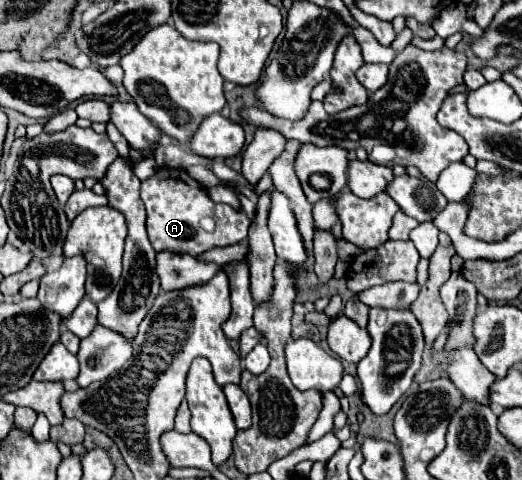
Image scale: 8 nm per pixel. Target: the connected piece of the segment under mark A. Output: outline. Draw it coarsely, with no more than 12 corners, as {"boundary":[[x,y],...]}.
{"boundary":[[185,169],[141,183],[153,249],[201,255],[245,241],[245,211]]}

